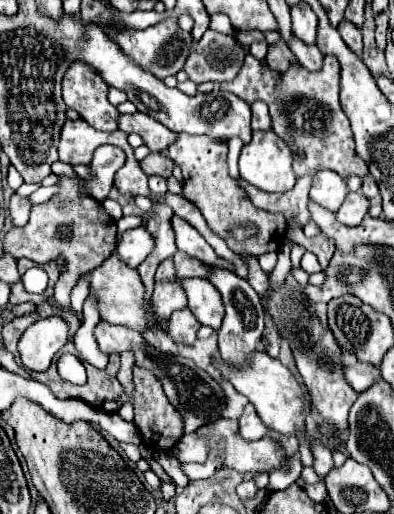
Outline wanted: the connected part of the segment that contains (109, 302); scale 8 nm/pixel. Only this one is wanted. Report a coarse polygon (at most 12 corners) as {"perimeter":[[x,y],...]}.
{"perimeter":[[111,254],[91,272],[99,316],[137,332],[155,318],[137,270]]}

